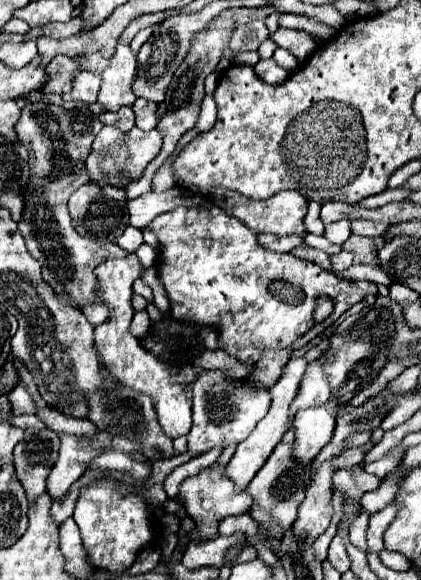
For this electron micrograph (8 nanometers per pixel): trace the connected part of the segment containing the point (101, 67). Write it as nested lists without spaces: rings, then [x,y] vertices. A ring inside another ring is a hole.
[[[118,43],[114,55],[108,59],[100,53],[90,53],[82,57],[82,65],[102,77],[98,103],[102,103],[108,111],[118,111],[120,107],[136,101],[132,91],[132,83],[136,79],[136,55],[128,45]]]

